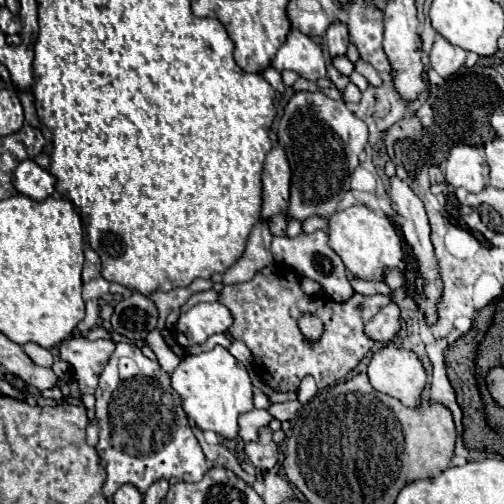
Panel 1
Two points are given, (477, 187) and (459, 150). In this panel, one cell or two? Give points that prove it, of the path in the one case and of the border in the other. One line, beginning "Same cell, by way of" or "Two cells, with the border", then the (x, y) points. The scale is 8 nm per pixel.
Same cell, by way of (477, 181)

